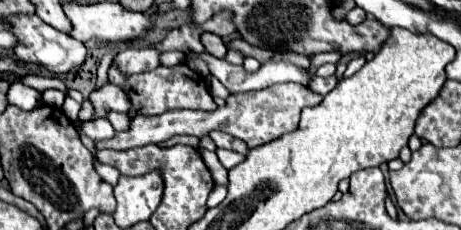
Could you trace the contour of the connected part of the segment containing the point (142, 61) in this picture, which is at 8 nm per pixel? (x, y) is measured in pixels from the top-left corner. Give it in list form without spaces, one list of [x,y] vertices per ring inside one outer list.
[[[127,48],[115,56],[115,64],[125,74],[139,74],[159,66],[159,52],[155,48]]]

